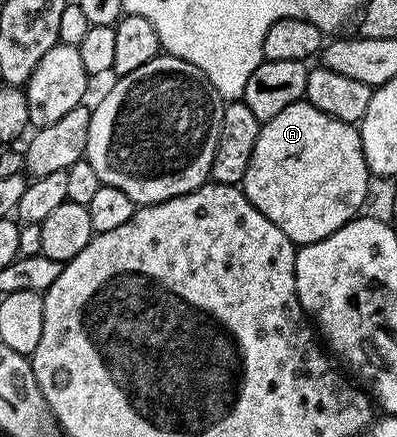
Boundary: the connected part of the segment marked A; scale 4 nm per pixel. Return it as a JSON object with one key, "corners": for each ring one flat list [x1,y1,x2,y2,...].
{"corners":[[300,100,282,108,272,119,264,121,259,127,257,144,253,144,253,156,249,156,249,168,241,189,246,198,289,240,299,246,321,240,360,213,363,201,367,198,367,178,369,171,363,155,363,145,358,129,352,123,342,122,317,108,311,102]]}

